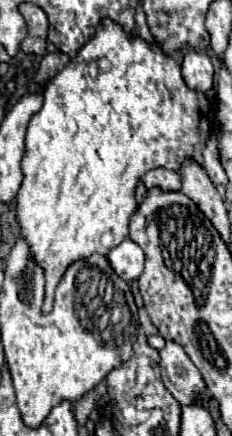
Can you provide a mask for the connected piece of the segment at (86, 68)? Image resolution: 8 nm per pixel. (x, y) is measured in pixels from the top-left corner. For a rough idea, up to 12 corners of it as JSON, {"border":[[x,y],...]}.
{"border":[[108,18],[28,124],[16,222],[44,270],[128,236],[212,108]]}

